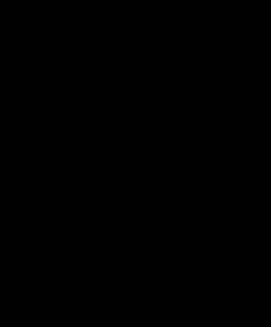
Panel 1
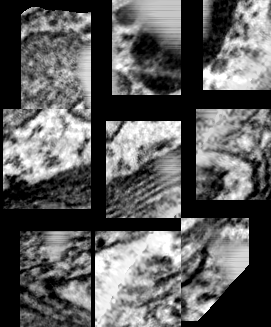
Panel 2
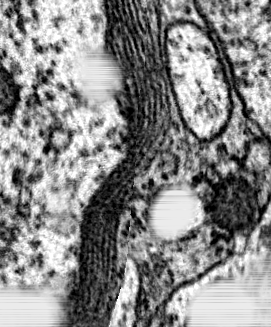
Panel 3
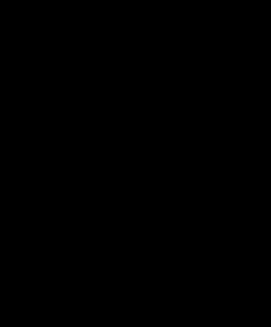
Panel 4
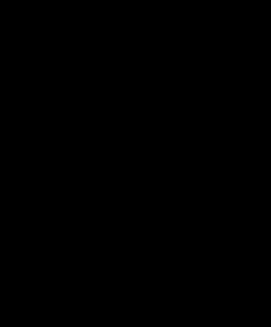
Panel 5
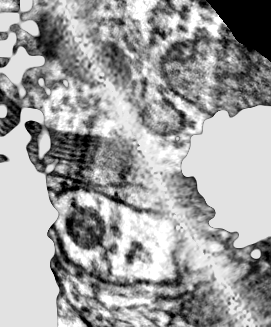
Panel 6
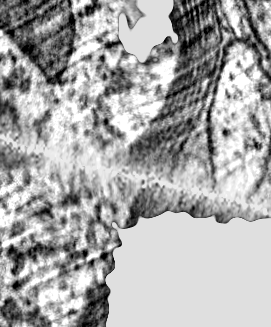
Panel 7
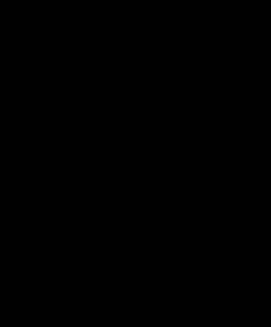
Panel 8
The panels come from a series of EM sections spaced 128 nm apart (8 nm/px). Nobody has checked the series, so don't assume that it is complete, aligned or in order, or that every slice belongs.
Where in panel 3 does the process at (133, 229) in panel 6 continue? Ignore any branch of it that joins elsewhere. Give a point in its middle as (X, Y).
(202, 92)

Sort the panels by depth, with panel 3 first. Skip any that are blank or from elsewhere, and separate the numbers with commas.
3, 7, 6, 2

